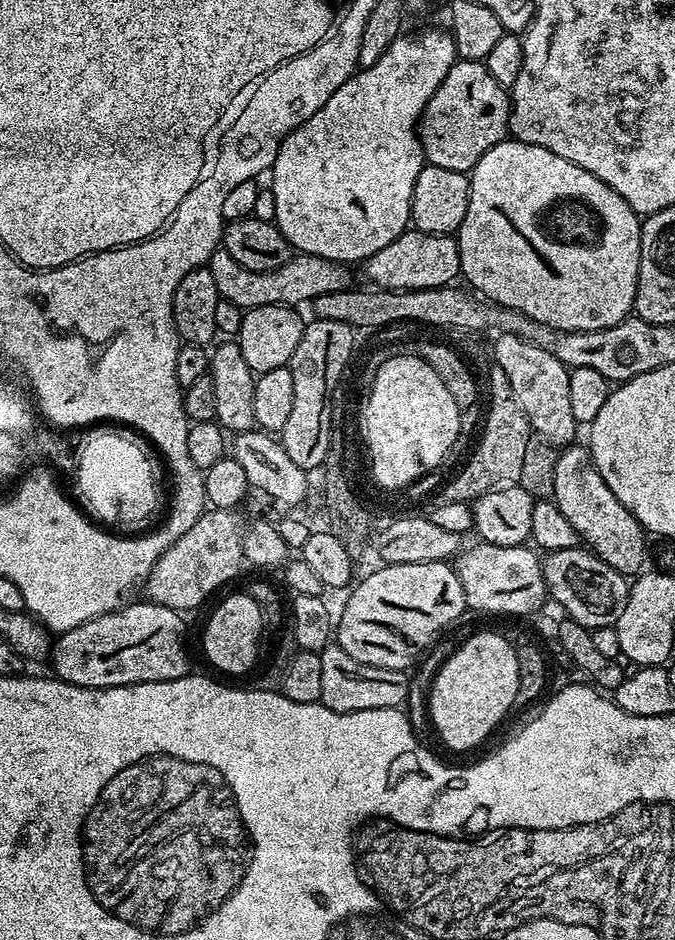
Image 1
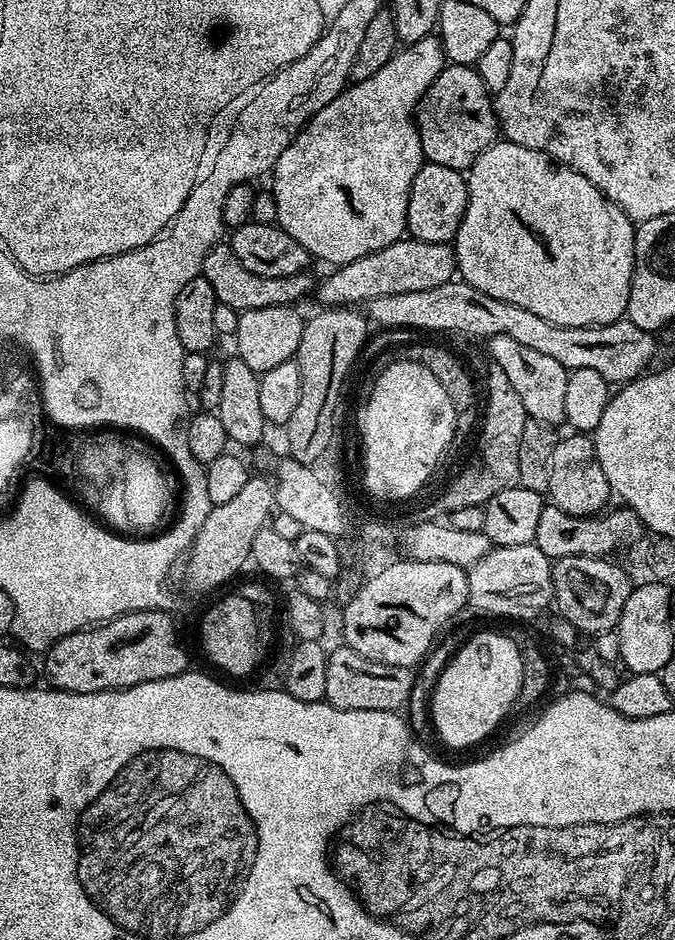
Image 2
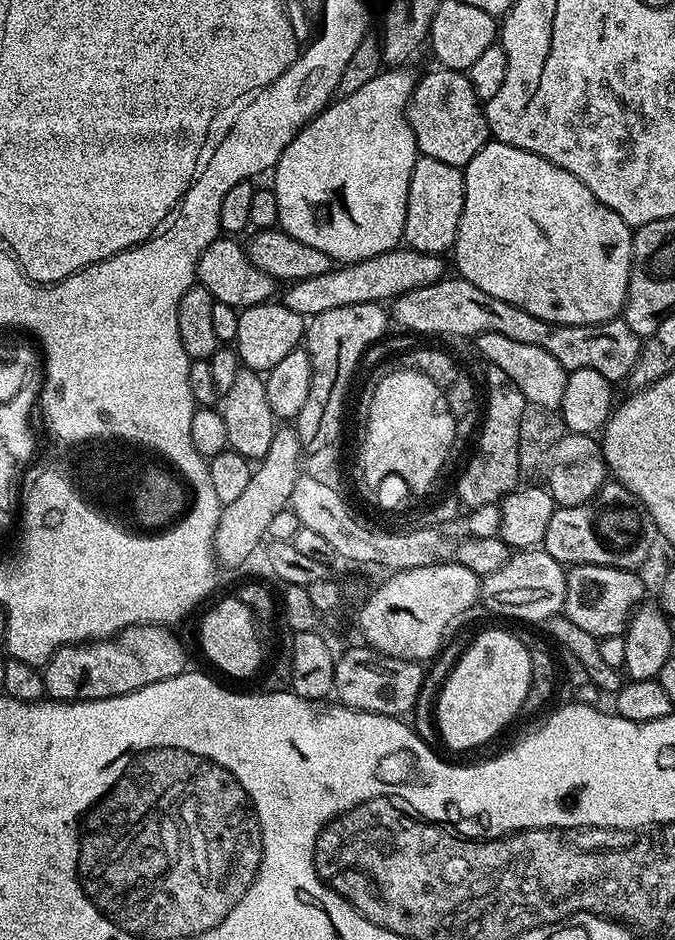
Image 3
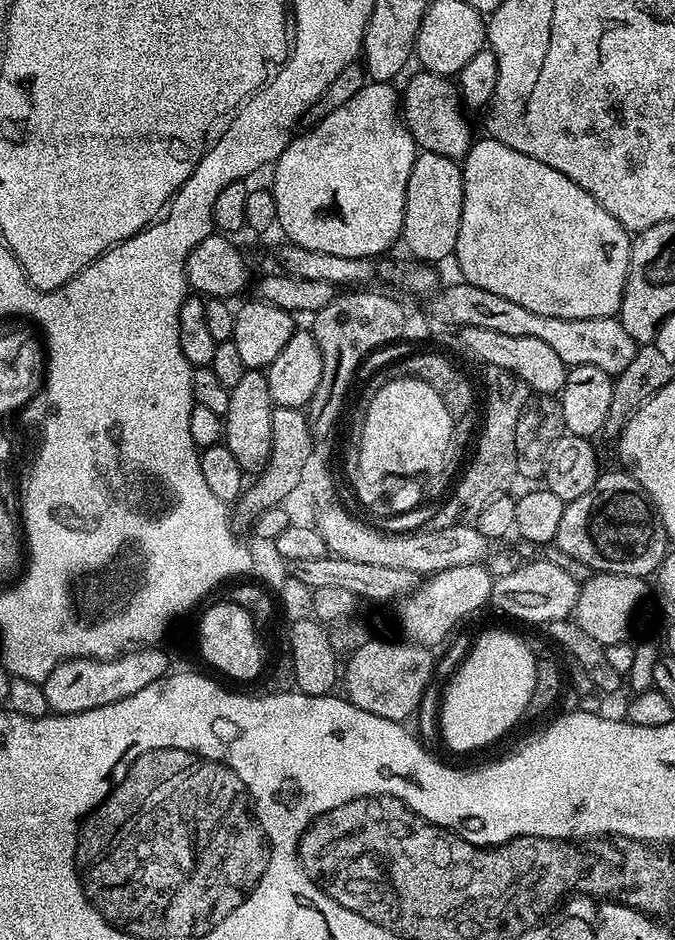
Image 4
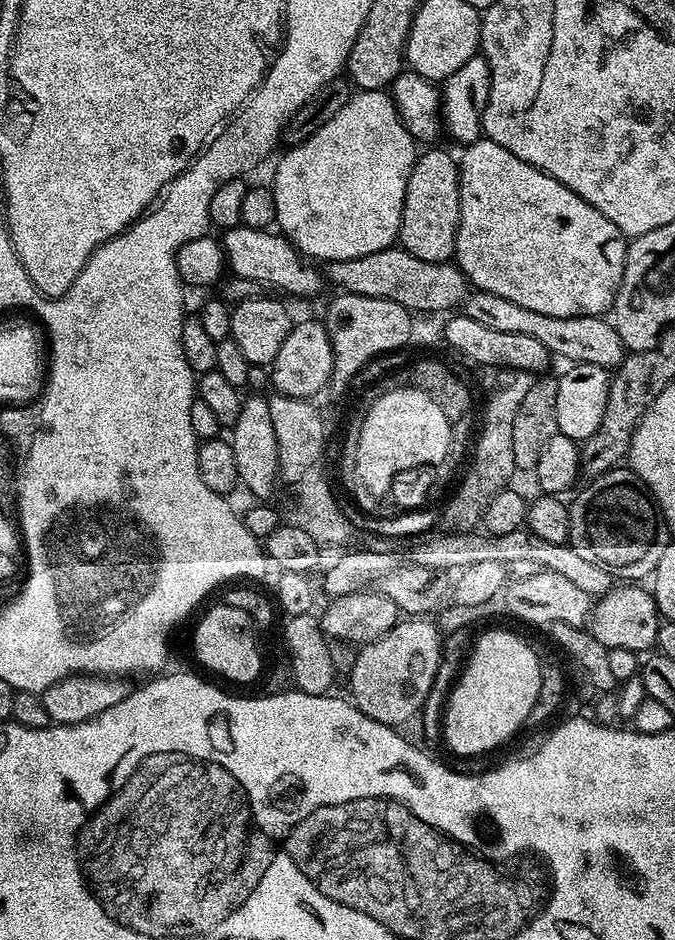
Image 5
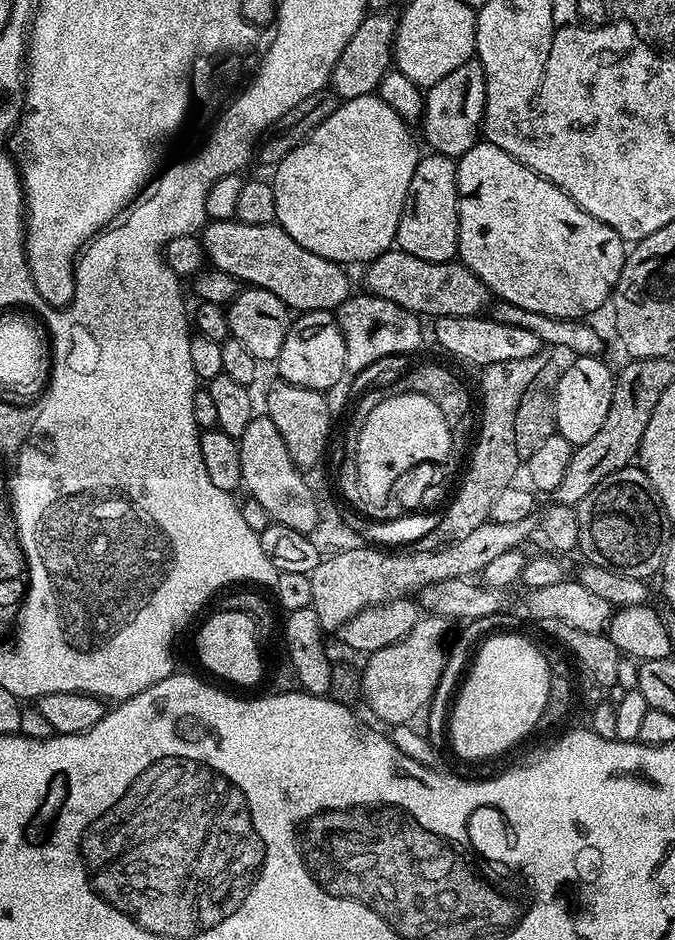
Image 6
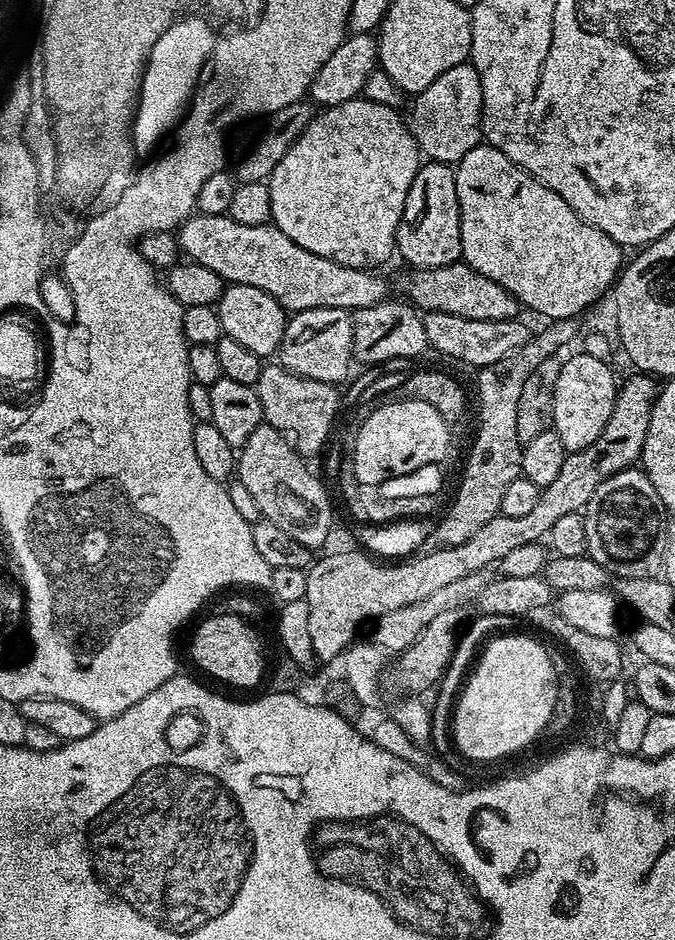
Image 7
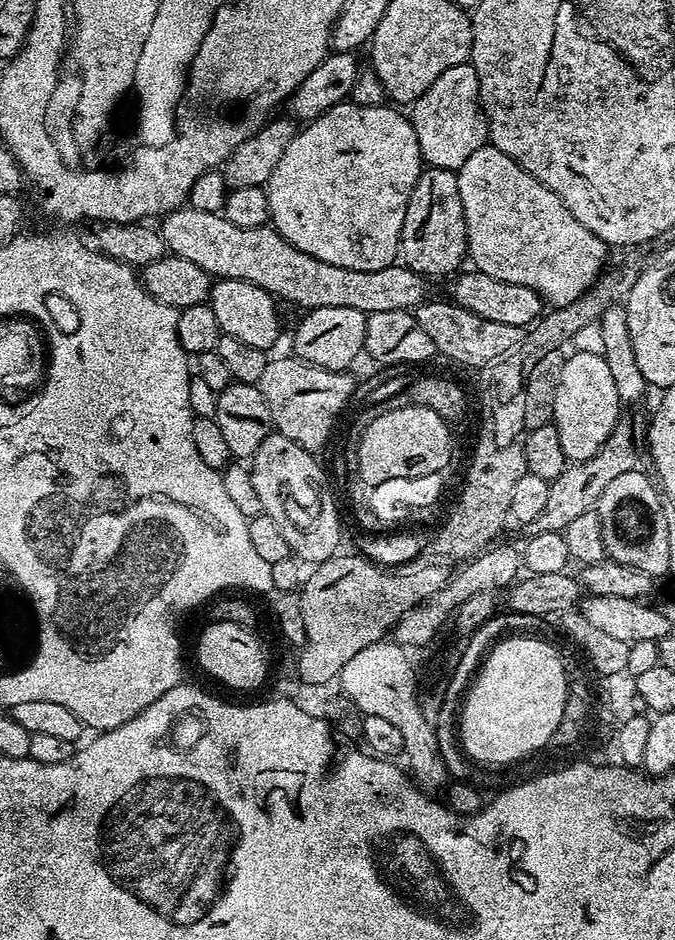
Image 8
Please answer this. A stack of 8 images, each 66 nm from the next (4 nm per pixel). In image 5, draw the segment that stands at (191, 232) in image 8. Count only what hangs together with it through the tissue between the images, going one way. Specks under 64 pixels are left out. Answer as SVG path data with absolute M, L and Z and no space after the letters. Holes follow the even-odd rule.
M229 228L223 233L222 247L224 259L231 275L254 278L269 289L277 288L288 296L316 296L326 288L326 276L320 272L311 259L305 258L295 248L291 240L283 235L271 236L271 231L263 228ZM280 252L284 252L280 256ZM316 267L316 268L315 268Z

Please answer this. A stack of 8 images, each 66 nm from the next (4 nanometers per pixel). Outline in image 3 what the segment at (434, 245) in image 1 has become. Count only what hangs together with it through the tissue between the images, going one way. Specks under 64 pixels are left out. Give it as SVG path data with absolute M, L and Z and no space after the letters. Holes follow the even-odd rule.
M397 246L391 252L383 252L374 258L366 258L353 264L341 263L326 274L318 274L318 278L293 280L285 287L288 289L285 290L284 296L282 292L282 303L298 315L311 318L326 314L326 310L334 310L338 306L354 306L362 302L391 302L410 290L418 290L422 286L430 286L445 279L446 272L442 261L440 256L434 254L416 252L407 246Z

